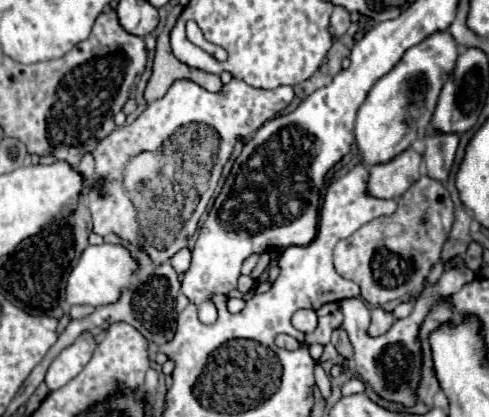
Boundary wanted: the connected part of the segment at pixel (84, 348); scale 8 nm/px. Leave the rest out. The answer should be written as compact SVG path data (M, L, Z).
M84 334L72 346L62 350L60 356L48 368L48 374L46 374L46 380L44 380L48 390L58 390L68 380L72 380L88 364L90 356L94 354L94 348L96 348L94 336Z

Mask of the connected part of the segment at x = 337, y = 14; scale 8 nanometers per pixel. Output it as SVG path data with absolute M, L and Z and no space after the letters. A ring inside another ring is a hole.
M334 8L334 12L332 12L332 18L330 18L330 24L332 24L332 34L336 36L336 38L340 38L346 30L348 30L348 26L350 26L350 12L346 12L346 8Z

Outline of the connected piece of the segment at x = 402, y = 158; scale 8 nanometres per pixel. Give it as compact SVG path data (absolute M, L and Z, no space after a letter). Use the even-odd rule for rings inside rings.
M414 150L400 152L386 164L374 164L368 168L368 194L376 198L398 198L420 178L420 154Z

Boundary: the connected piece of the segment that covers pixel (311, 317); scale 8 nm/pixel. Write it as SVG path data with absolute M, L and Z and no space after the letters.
M298 310L292 316L292 324L296 330L300 330L304 334L314 332L316 330L316 312L314 310Z

